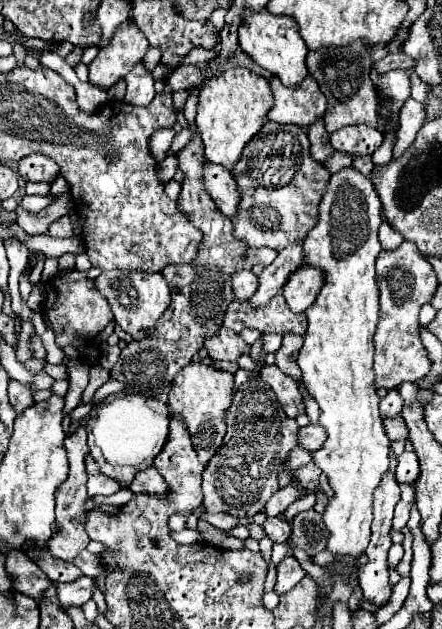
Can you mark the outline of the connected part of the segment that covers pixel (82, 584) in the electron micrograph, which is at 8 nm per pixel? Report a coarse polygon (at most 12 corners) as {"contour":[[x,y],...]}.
{"contour":[[82,577],[56,585],[60,605],[84,605],[92,599],[96,581]]}

